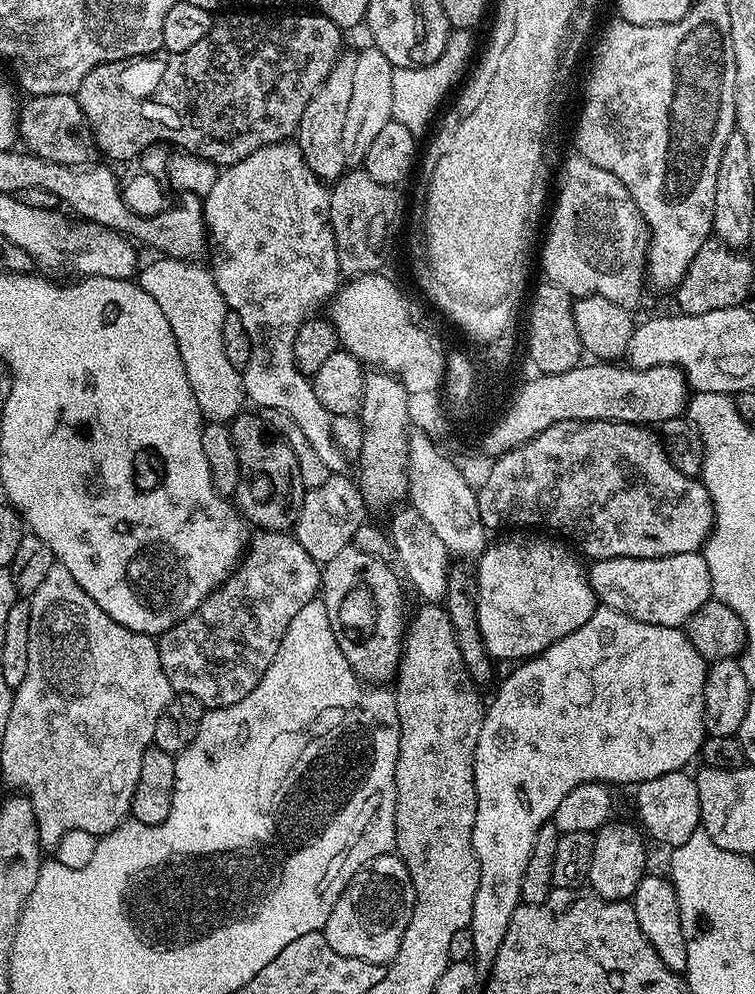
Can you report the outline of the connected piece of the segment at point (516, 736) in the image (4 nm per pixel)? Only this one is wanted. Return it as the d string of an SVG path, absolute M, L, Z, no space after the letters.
M597 606L594 614L586 622L586 626L578 626L574 634L551 644L545 652L539 652L523 662L517 663L516 668L496 688L492 701L487 701L484 709L482 730L478 734L478 746L474 754L474 786L476 787L476 817L472 831L474 854L478 858L478 894L474 894L474 914L471 929L474 938L474 964L477 969L491 969L494 958L502 946L502 938L510 926L510 918L514 910L520 907L522 901L522 874L526 874L526 862L530 862L530 854L534 850L534 838L538 838L538 830L555 817L558 802L574 790L574 786L585 782L595 782L605 786L612 784L629 784L635 786L650 778L658 778L658 774L670 774L687 769L692 759L701 755L706 739L704 731L704 687L708 677L709 665L704 656L694 650L688 641L688 633L683 627L654 626L646 622L638 622L626 614L613 608Z

